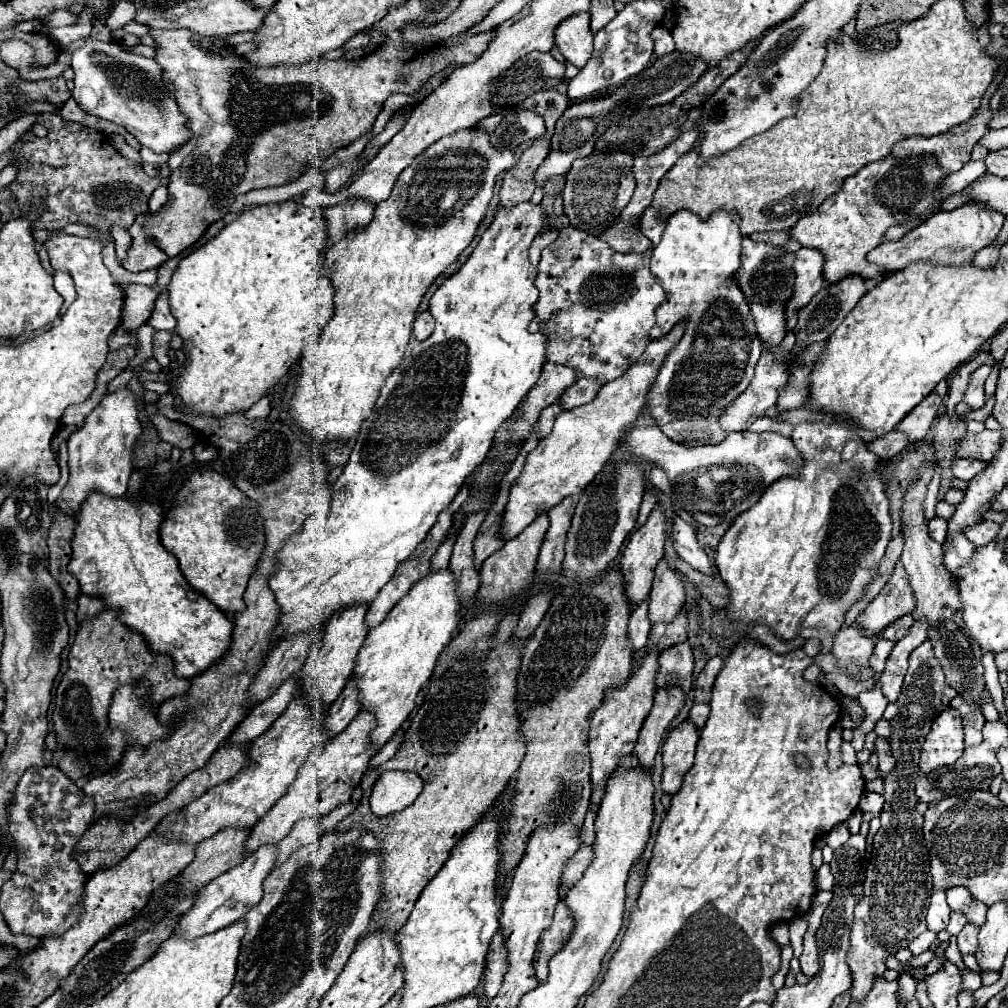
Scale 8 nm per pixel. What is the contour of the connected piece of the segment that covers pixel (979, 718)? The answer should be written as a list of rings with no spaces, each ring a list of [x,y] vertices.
[[[957,695],[951,705],[961,711],[963,717],[963,729],[965,729],[965,745],[977,745],[981,743],[981,727],[985,723],[985,717],[981,709],[969,701],[965,701],[961,695]]]

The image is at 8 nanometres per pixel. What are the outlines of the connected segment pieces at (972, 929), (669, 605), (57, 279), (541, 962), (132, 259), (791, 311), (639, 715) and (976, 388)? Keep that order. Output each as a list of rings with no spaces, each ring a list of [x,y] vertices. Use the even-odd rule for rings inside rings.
[[[967,923],[963,931],[957,935],[957,945],[961,953],[975,953],[977,951],[977,933],[979,927],[975,923]]]
[[[665,557],[655,567],[655,579],[649,599],[651,623],[671,621],[671,617],[685,605],[685,583]]]
[[[55,270],[53,274],[53,282],[56,291],[64,299],[63,305],[60,309],[60,315],[62,315],[67,311],[71,303],[75,301],[77,293],[72,277],[68,272]]]
[[[561,899],[557,903],[557,909],[555,909],[553,925],[541,935],[541,939],[537,943],[533,967],[535,967],[535,977],[537,977],[539,985],[543,985],[547,981],[547,963],[549,963],[549,959],[563,949],[563,945],[571,937],[573,929],[575,929],[575,921],[571,917],[571,911],[565,909],[565,901]]]
[[[149,213],[137,215],[135,223],[129,227],[129,233],[133,237],[133,245],[129,249],[129,255],[125,259],[125,269],[129,271],[147,271],[153,267],[163,265],[169,257],[165,255],[163,249],[157,247],[157,243],[145,233],[145,223],[149,219]]]
[[[799,249],[797,261],[793,265],[793,271],[797,275],[793,297],[789,301],[787,317],[789,317],[789,331],[797,325],[797,313],[809,305],[813,295],[817,295],[823,287],[829,283],[823,279],[823,267],[825,267],[825,255],[819,249]]]
[[[649,649],[649,651],[645,651],[645,657],[641,657],[641,663],[637,663],[637,671],[633,675],[629,675],[623,681],[623,685],[609,689],[605,693],[601,707],[593,713],[591,733],[589,733],[589,751],[591,751],[591,767],[593,767],[591,769],[591,785],[593,785],[591,805],[595,809],[601,803],[605,783],[607,783],[609,775],[615,771],[615,767],[619,765],[619,759],[625,755],[631,755],[635,751],[637,733],[653,705],[657,671],[659,671],[659,651]]]
[[[981,365],[979,369],[975,369],[971,373],[971,379],[969,379],[969,387],[965,391],[965,403],[971,407],[971,409],[981,409],[985,405],[985,391],[983,391],[983,385],[985,385],[985,379],[987,375],[993,371],[991,365]]]

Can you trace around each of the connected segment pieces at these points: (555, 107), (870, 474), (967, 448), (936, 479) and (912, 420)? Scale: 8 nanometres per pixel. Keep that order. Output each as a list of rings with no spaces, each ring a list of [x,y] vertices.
[[[539,91],[539,93],[531,95],[529,99],[521,101],[519,105],[535,109],[539,115],[543,115],[546,125],[546,135],[550,141],[553,136],[553,127],[555,127],[557,119],[563,115],[563,111],[567,109],[569,99],[563,93],[541,93]]]
[[[803,421],[799,425],[795,425],[791,441],[795,443],[795,447],[799,449],[801,457],[803,457],[803,467],[797,471],[797,475],[787,475],[777,479],[775,483],[771,483],[761,499],[757,501],[757,505],[753,505],[751,509],[747,509],[745,513],[741,513],[731,527],[725,531],[719,547],[717,547],[717,555],[715,555],[715,565],[717,571],[721,575],[721,579],[727,583],[729,593],[731,593],[731,603],[723,609],[725,611],[725,621],[733,623],[733,631],[739,631],[739,627],[743,623],[751,623],[751,621],[759,621],[763,625],[769,625],[779,637],[783,639],[793,639],[797,637],[797,631],[801,627],[825,627],[831,633],[837,633],[843,627],[843,619],[847,609],[861,599],[863,589],[871,583],[873,575],[877,573],[877,565],[881,561],[881,557],[885,555],[885,547],[891,539],[891,517],[889,517],[889,503],[885,497],[885,487],[883,487],[883,479],[881,479],[881,461],[877,455],[873,455],[867,449],[867,443],[859,437],[857,441],[857,433],[849,431],[847,427],[839,427],[839,423],[831,423],[831,425],[823,425],[821,421],[811,423],[811,421]]]
[[[981,431],[977,435],[965,433],[965,437],[959,441],[957,457],[969,457],[969,459],[981,459],[991,461],[1001,447],[1001,433],[999,431]]]
[[[935,465],[935,473],[929,485],[927,486],[923,504],[925,509],[925,517],[927,520],[932,519],[936,515],[936,506],[940,501],[939,487],[941,473],[943,473],[943,467],[941,467],[941,465]]]
[[[947,379],[939,381],[935,391],[931,391],[917,407],[913,407],[905,417],[903,421],[897,425],[899,431],[903,431],[907,437],[909,437],[909,443],[919,443],[927,437],[945,397],[947,397],[947,391],[949,391],[949,383]]]

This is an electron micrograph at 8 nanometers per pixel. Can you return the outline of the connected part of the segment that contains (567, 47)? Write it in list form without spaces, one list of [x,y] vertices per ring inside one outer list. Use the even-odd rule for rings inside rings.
[[[575,13],[561,21],[555,29],[555,45],[567,61],[579,69],[589,61],[593,51],[593,33],[589,29],[589,13]]]

